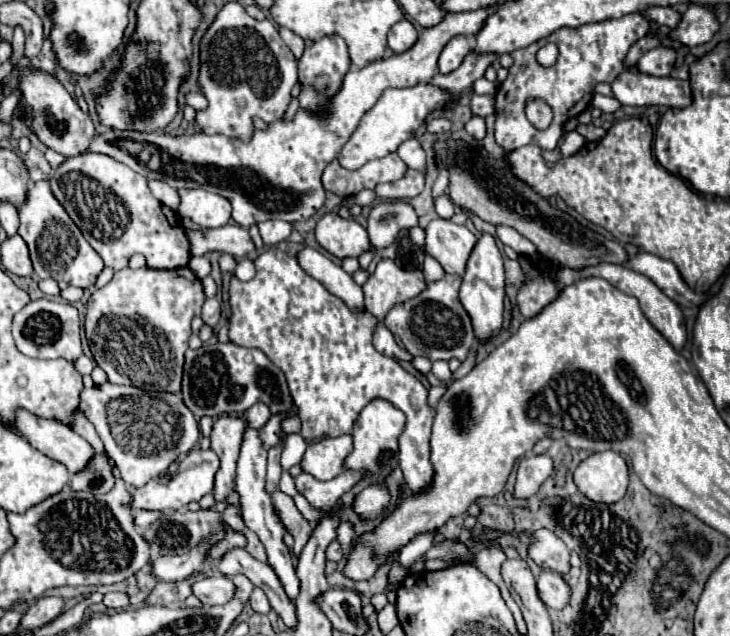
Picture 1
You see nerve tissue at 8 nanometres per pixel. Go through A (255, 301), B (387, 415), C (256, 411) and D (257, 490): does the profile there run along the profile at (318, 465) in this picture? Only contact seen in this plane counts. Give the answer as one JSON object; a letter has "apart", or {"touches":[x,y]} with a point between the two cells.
{"A":{"touches":[329,437]},"B":{"touches":[349,453]},"C":"apart","D":"apart"}

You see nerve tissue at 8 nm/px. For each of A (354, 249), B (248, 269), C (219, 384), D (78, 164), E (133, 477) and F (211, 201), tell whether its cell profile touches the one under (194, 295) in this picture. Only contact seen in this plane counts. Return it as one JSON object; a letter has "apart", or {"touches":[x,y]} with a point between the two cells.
{"A":"apart","B":"apart","C":{"touches":[182,370]},"D":{"touches":[165,269]},"E":{"touches":[142,388]},"F":"apart"}

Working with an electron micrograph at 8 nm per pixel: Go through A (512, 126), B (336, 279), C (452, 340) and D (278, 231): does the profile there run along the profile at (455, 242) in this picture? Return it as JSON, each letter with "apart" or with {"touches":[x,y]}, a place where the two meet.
{"A":"apart","B":"apart","C":{"touches":[452,273]},"D":"apart"}

